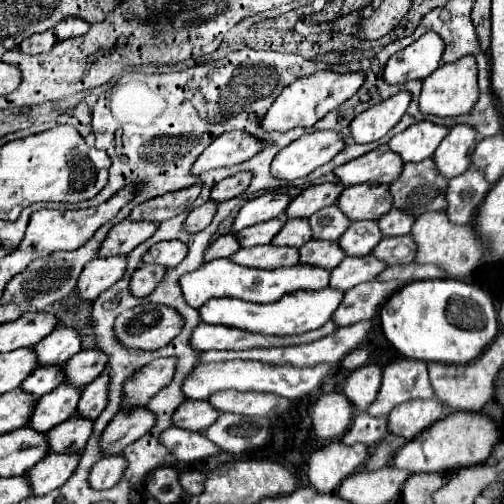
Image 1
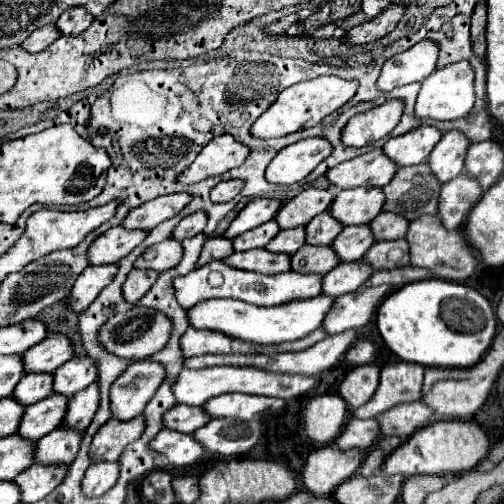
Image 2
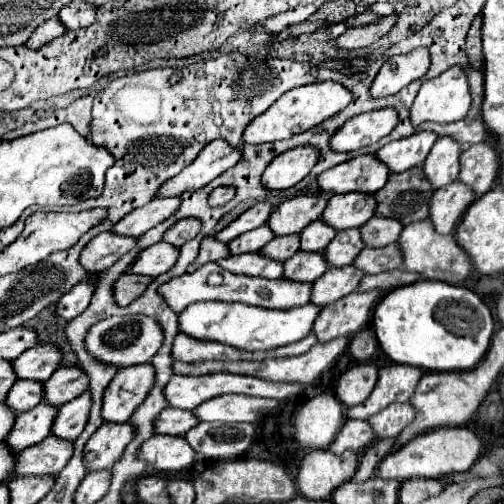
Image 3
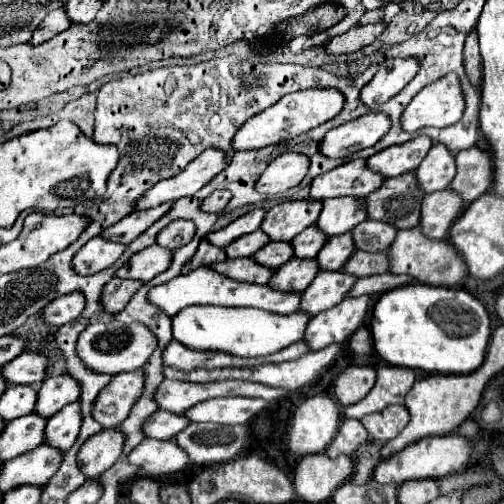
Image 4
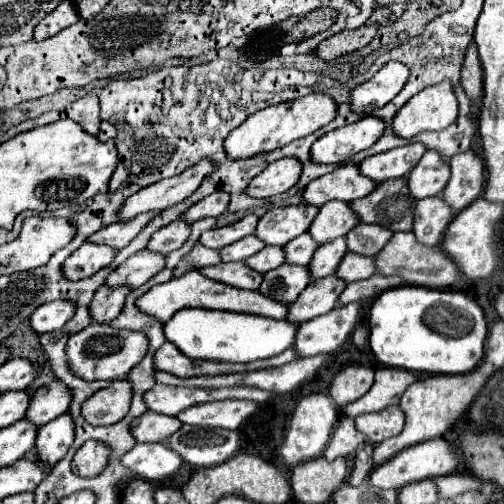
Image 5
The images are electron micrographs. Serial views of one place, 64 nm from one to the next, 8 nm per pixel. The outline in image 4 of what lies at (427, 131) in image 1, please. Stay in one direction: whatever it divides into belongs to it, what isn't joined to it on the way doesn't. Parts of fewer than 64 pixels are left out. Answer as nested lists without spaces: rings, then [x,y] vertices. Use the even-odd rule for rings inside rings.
[[[416,136],[410,142],[404,142],[400,146],[390,146],[366,160],[368,168],[372,172],[380,172],[384,178],[400,176],[404,172],[414,172],[422,158],[428,154],[432,142],[426,136]]]

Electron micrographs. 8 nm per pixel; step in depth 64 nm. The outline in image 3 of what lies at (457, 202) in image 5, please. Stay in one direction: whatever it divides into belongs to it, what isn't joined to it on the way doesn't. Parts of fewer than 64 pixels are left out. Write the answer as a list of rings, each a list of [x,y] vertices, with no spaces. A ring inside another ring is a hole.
[[[472,144],[468,150],[460,154],[458,180],[462,184],[468,184],[472,188],[472,194],[478,198],[496,184],[498,166],[498,154],[490,144]]]

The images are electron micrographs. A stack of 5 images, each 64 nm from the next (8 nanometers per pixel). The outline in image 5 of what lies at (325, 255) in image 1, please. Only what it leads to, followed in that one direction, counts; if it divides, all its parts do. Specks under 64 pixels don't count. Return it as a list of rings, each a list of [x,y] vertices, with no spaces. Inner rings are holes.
[[[282,264],[280,268],[266,272],[264,280],[258,288],[260,294],[272,296],[280,304],[292,304],[300,296],[300,292],[308,286],[310,276],[306,266]]]

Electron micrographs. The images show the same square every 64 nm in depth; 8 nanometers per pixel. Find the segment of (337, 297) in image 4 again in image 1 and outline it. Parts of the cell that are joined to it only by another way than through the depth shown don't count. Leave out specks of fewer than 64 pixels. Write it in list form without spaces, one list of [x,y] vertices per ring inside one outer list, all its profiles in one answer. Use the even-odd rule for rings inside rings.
[[[372,254],[360,256],[360,258],[344,258],[330,276],[330,288],[336,288],[340,292],[346,292],[362,282],[368,282],[376,278],[386,268],[384,262],[376,260]]]

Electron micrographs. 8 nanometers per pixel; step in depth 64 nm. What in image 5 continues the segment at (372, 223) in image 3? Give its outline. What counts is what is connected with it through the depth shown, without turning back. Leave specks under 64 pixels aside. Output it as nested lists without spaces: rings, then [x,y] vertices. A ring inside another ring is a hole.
[[[358,224],[346,234],[348,252],[356,252],[362,256],[374,256],[382,250],[382,246],[392,238],[392,232],[376,226],[376,224]]]

